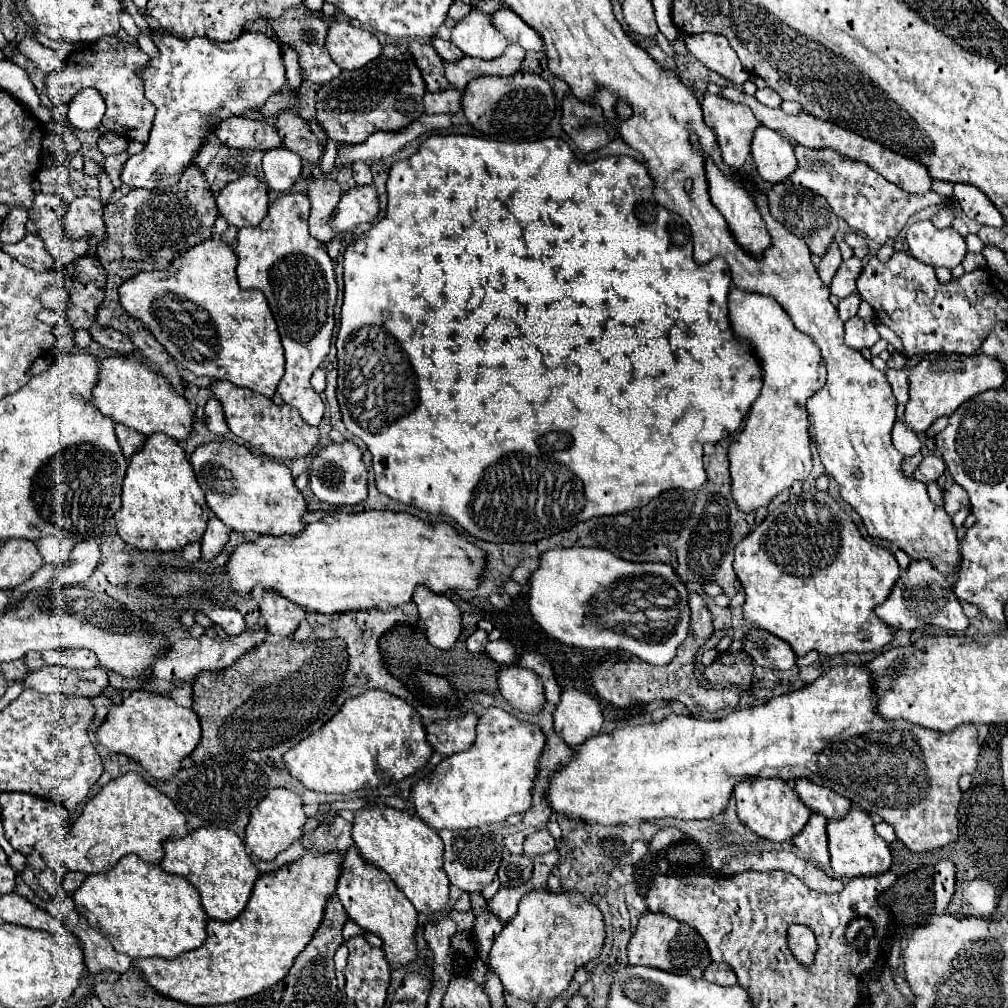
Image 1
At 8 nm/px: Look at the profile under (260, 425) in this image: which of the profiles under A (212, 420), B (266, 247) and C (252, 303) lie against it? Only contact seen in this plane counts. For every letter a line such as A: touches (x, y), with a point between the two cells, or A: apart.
A: touches (223, 412)
B: touches (299, 415)
C: touches (243, 387)

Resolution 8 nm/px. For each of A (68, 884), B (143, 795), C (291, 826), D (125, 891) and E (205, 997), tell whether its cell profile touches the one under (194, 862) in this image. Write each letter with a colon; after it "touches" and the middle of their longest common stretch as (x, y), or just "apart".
A: apart
B: touches (170, 839)
C: touches (247, 849)
D: touches (191, 884)
E: touches (242, 910)

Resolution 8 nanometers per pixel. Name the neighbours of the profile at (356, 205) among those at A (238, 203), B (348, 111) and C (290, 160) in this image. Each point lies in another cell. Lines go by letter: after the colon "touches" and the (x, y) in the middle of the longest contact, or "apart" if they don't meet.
A: apart
B: apart
C: apart

